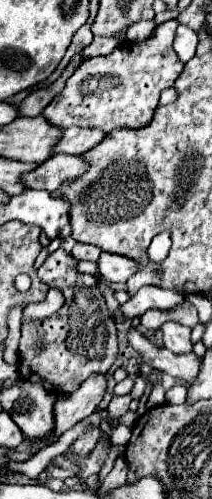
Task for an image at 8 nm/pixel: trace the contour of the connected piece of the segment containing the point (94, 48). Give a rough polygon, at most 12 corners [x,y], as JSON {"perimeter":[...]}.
{"perimeter":[[95,36],[85,58],[109,54],[119,36]]}

